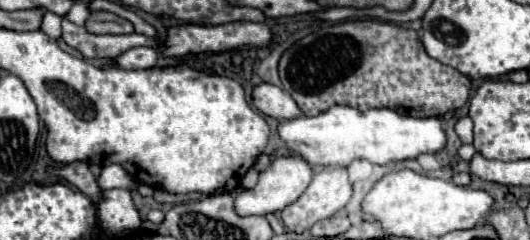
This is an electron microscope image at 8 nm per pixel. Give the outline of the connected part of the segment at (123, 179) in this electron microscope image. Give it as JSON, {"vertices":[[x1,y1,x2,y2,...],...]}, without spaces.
{"vertices":[[107,165,103,167,101,175,97,177,97,183,103,191,109,191,113,187,123,187,123,189,133,189,137,187,137,183,125,173,125,169,121,165]]}

